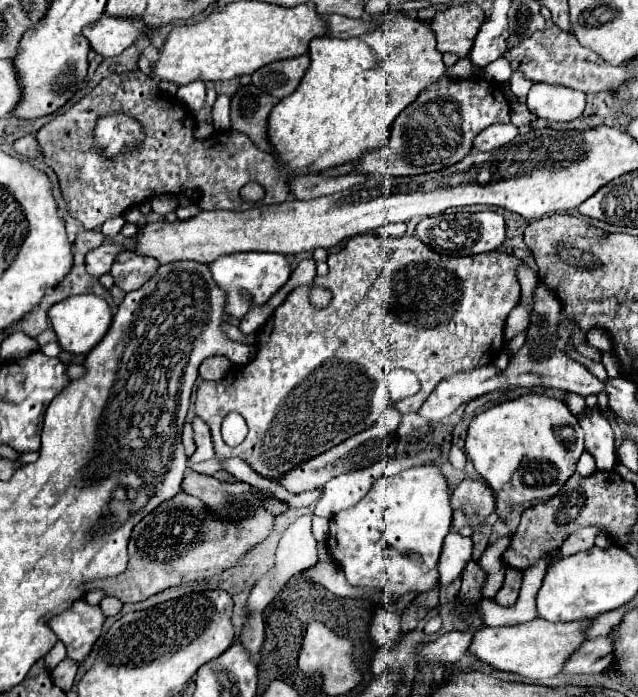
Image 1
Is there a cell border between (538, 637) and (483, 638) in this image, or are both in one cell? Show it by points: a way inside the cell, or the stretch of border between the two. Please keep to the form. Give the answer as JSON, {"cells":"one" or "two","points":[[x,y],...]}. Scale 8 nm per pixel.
{"cells":"one","points":[[506,639]]}

